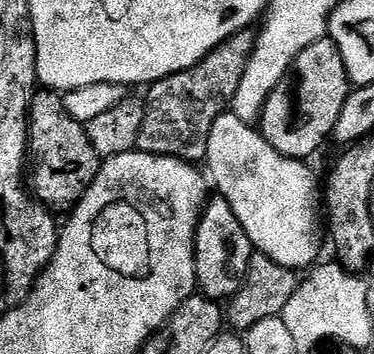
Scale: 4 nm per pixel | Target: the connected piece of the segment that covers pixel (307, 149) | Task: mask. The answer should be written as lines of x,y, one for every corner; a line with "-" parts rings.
330,37
321,39
317,44
309,44
309,48
297,56
281,84
273,88
265,104
261,119
264,141
273,144
273,148
285,156
311,160
329,142
337,116
341,116
341,108
345,108
345,100
352,89
341,52

